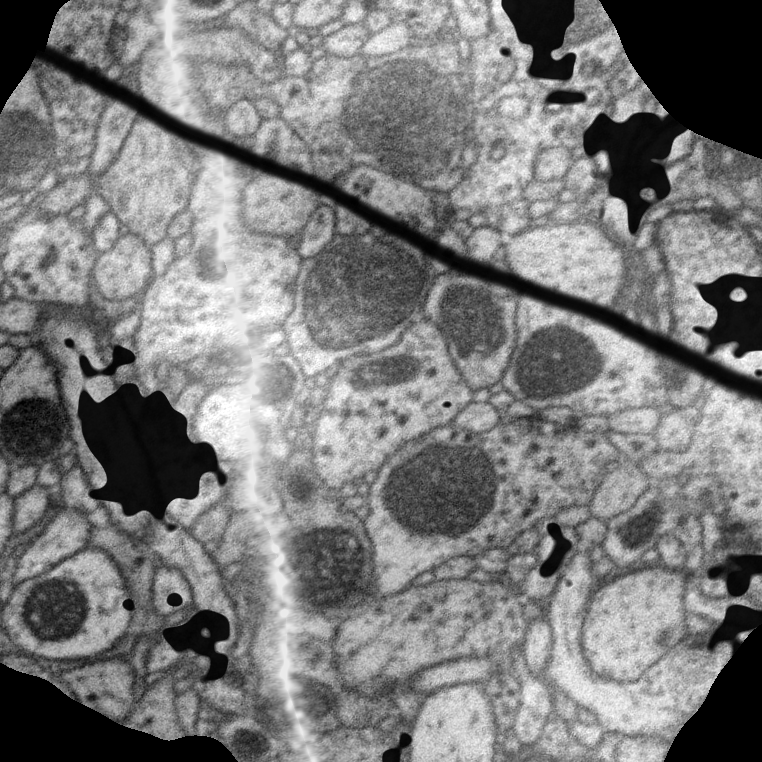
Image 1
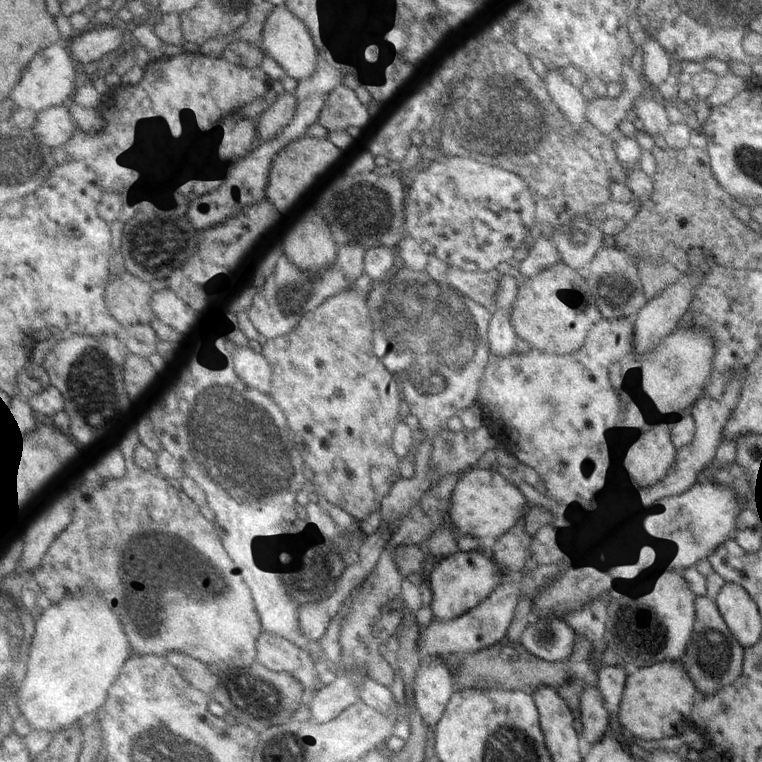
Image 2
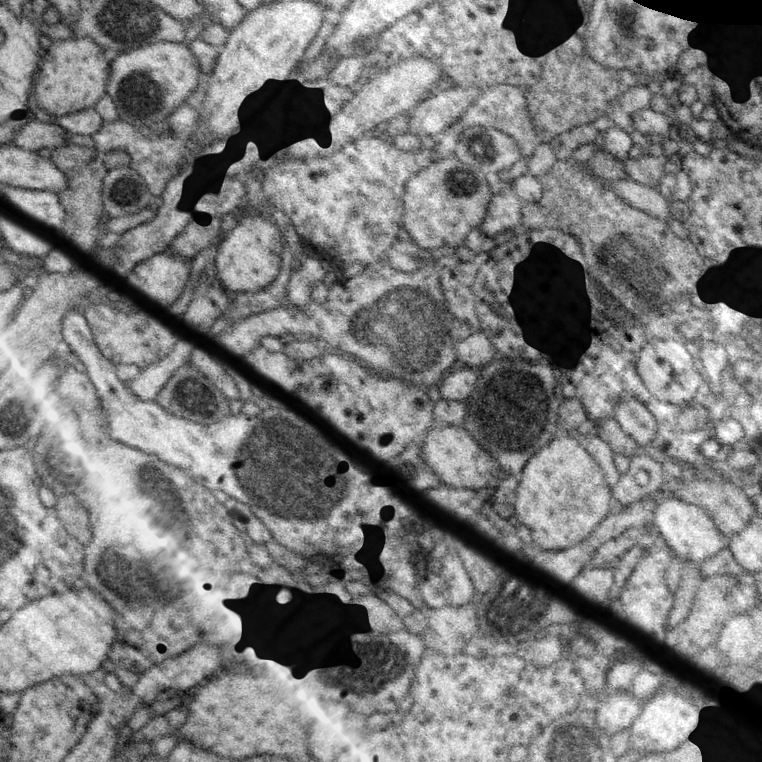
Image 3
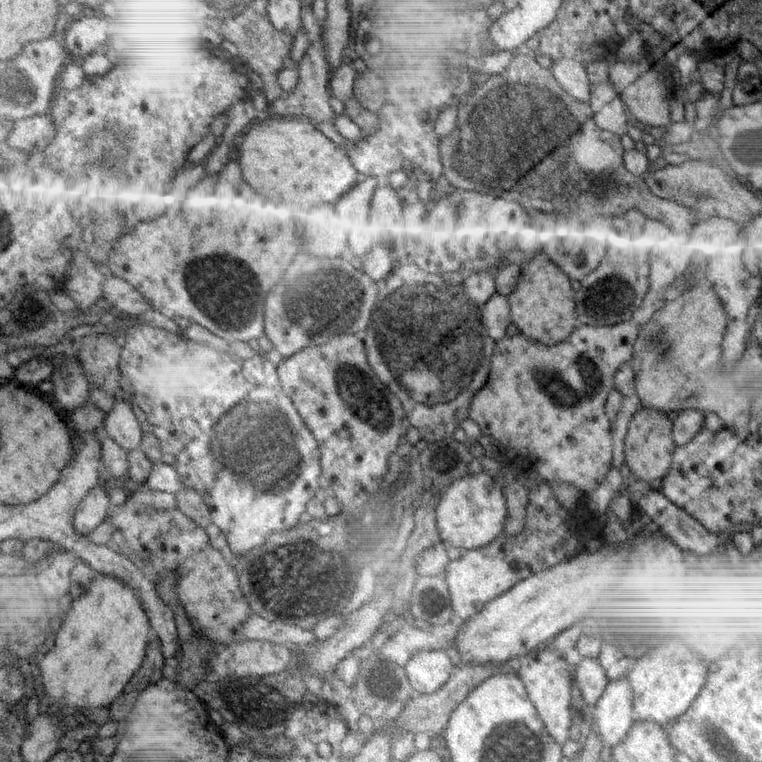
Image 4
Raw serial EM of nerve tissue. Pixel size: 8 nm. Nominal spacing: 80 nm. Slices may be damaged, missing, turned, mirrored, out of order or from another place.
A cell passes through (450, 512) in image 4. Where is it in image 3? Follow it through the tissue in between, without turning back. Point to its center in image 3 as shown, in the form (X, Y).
(247, 259)

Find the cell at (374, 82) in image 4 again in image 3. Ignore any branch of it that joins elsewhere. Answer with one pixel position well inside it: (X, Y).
(637, 423)

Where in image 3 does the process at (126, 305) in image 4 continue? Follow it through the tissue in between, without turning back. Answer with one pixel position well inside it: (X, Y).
(452, 579)

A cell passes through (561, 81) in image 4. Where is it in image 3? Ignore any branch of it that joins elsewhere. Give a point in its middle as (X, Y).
(648, 200)

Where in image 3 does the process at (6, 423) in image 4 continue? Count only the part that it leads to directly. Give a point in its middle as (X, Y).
(237, 716)

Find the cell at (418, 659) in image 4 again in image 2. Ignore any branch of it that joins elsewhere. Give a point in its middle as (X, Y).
(433, 688)

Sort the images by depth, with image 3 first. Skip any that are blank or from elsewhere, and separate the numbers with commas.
3, 2, 1, 4

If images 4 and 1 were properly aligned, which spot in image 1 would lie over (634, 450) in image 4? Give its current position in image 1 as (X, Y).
(133, 276)

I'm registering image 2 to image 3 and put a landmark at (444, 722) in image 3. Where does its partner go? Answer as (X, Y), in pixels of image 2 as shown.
(41, 288)

